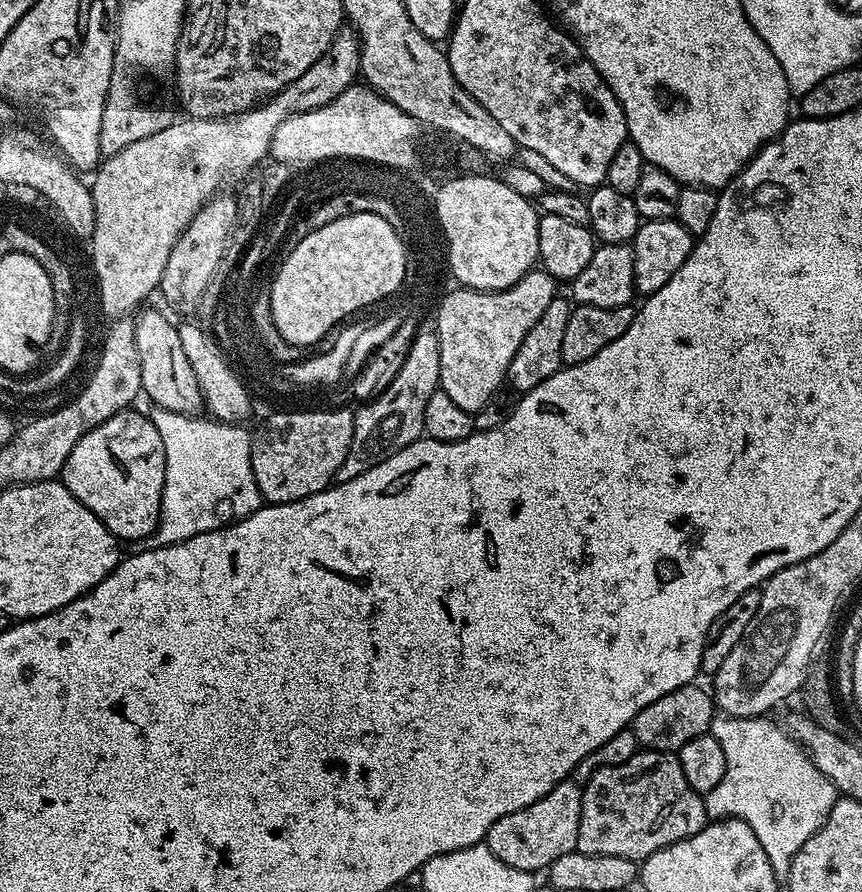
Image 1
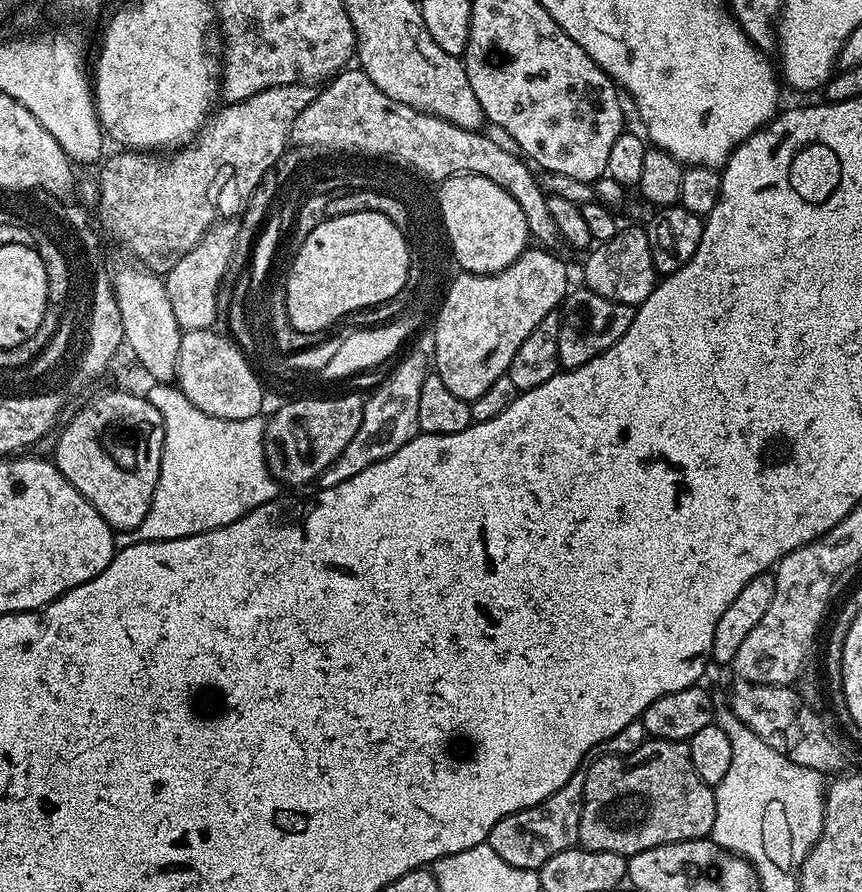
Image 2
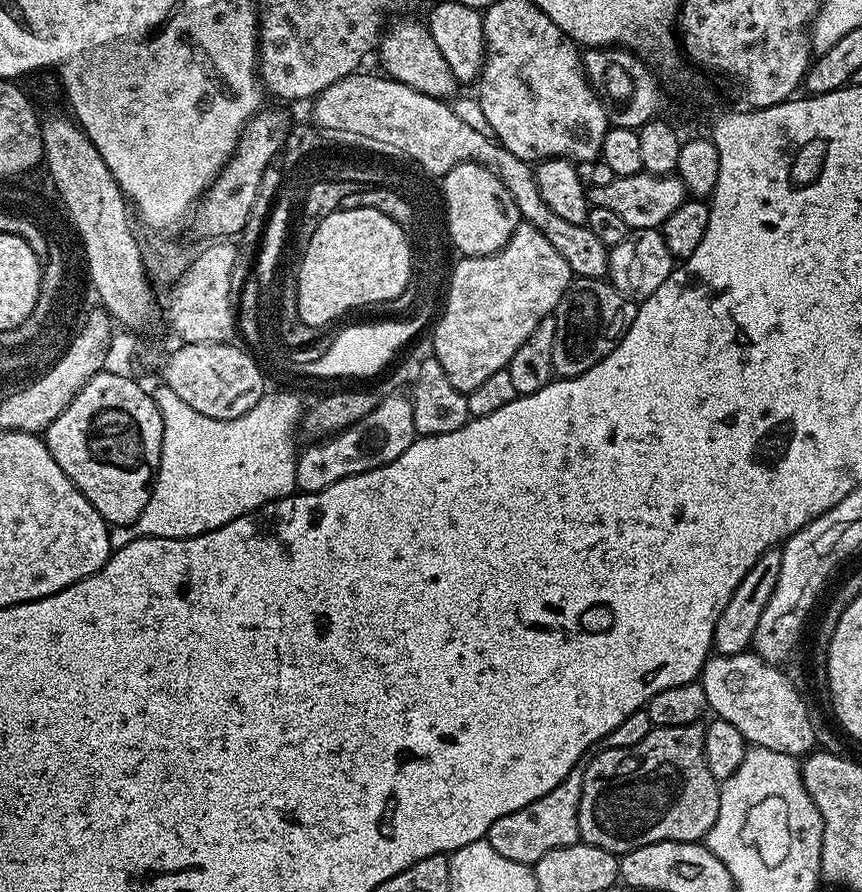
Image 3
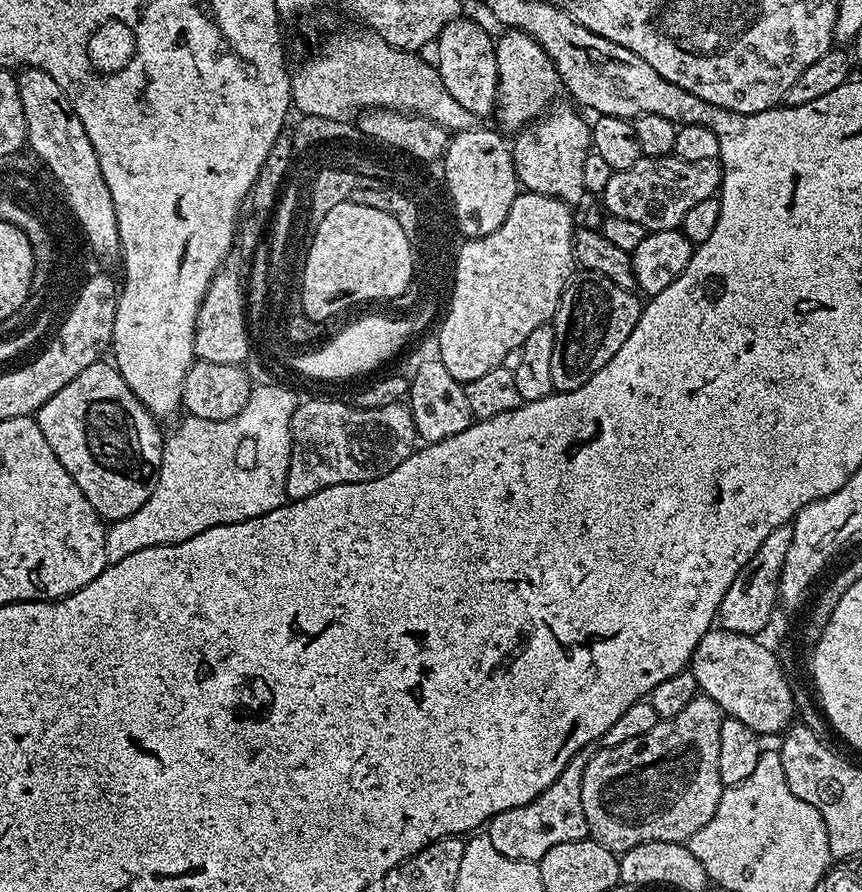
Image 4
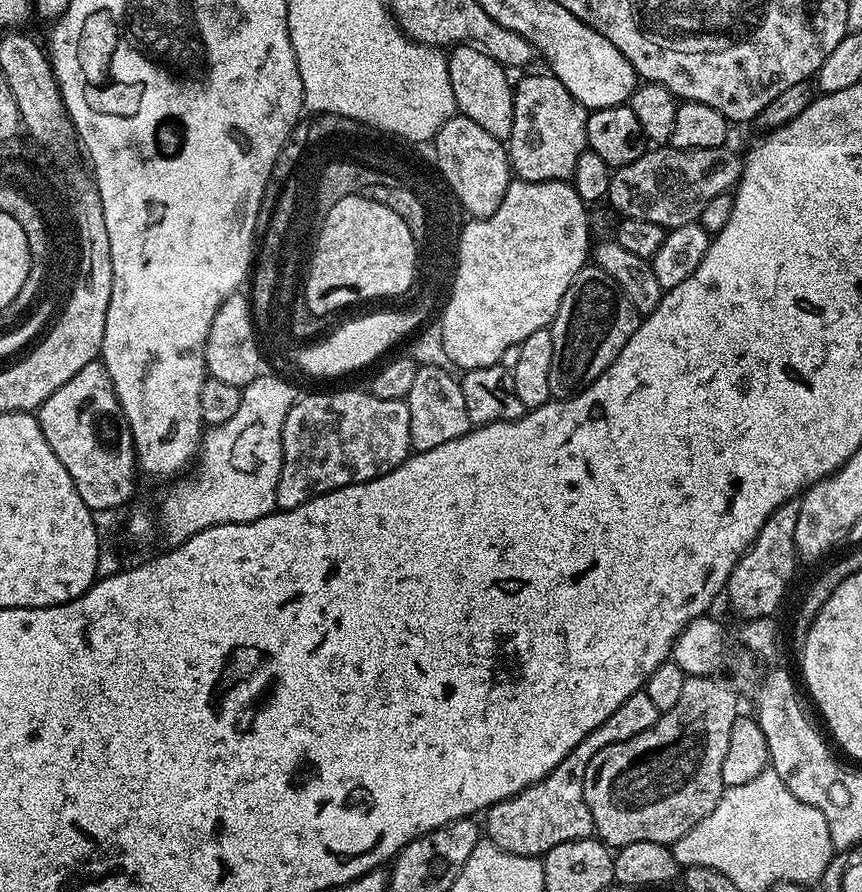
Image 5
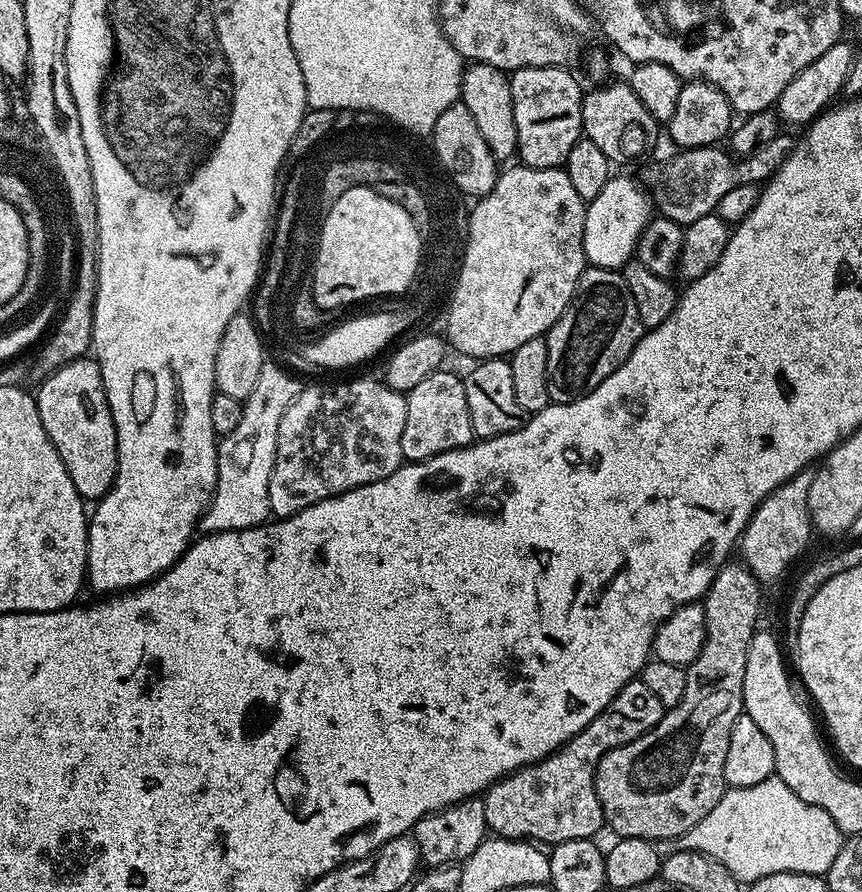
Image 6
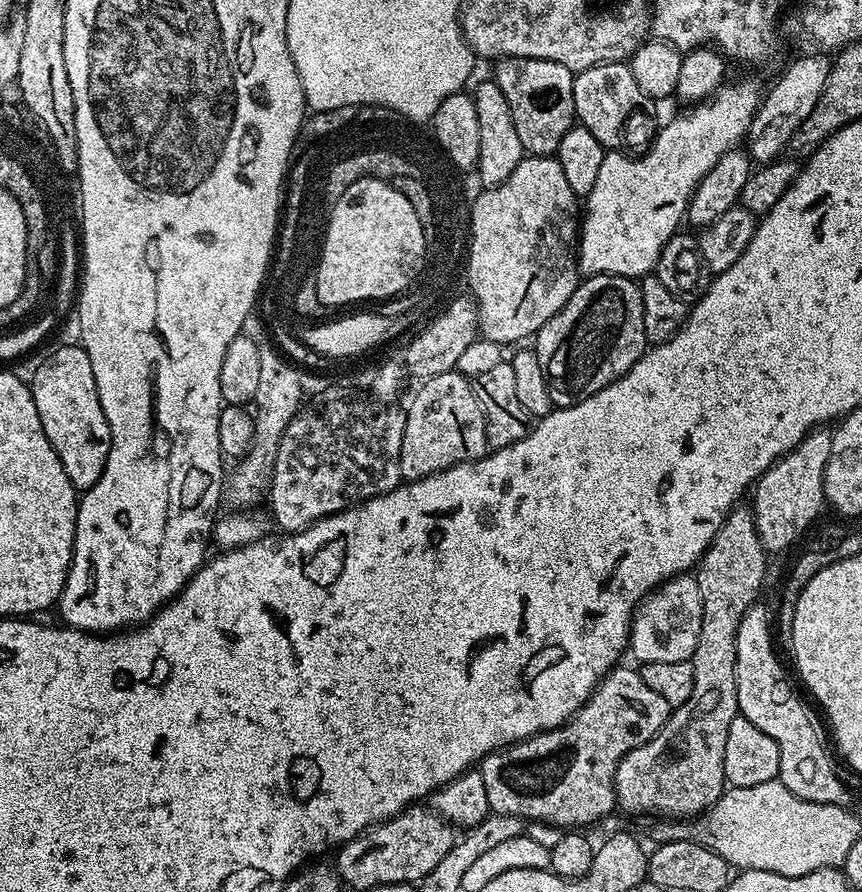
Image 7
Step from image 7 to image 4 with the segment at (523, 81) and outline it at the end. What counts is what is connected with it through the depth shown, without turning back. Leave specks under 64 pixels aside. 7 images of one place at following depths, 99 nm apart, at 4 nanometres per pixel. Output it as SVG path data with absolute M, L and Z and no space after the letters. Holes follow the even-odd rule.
M575 107L559 108L515 133L516 141L513 139L510 144L512 161L521 189L577 206L586 199L582 177L586 158L592 151L592 130L589 121L584 121Z

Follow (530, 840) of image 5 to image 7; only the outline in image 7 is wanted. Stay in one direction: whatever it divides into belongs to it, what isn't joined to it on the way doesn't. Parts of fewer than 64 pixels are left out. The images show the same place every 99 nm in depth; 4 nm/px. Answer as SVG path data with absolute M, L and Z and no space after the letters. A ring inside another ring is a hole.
M617 666L601 680L592 697L571 716L565 724L552 730L527 736L507 748L499 748L485 756L478 765L482 782L486 782L486 802L491 811L498 814L514 814L525 822L537 820L540 824L553 824L556 830L584 830L587 824L596 824L617 807L614 774L618 762L630 750L650 742L654 734L668 721L670 711L666 698L654 694L646 682L642 682L635 667Z

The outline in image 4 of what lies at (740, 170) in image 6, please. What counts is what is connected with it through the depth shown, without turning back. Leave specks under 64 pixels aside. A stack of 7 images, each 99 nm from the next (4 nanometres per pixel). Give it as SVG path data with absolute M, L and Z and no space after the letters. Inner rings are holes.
M676 155L654 156L641 158L630 166L630 170L613 172L606 190L602 193L602 200L608 209L607 215L626 218L627 221L638 222L638 225L645 228L646 232L657 232L658 230L670 230L679 228L682 218L691 210L697 202L717 195L720 190L720 166L716 160L706 162L686 162L680 160Z

